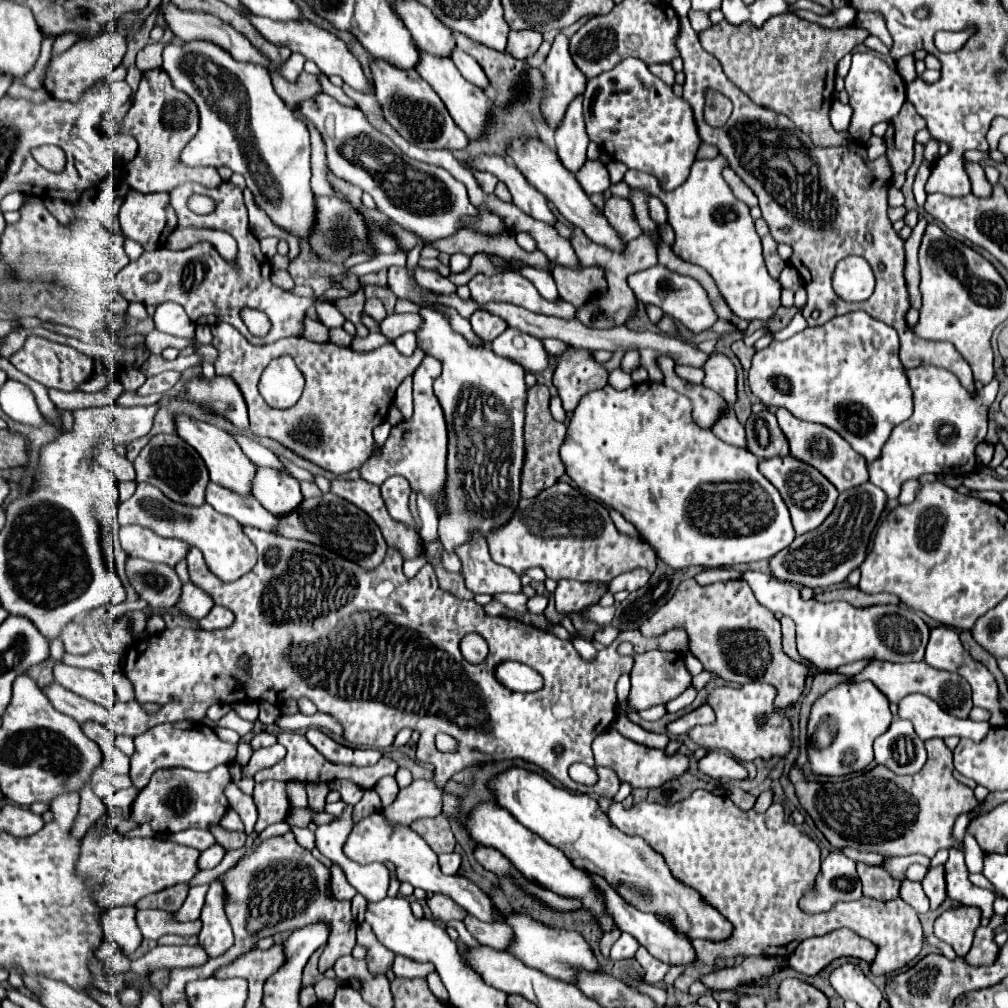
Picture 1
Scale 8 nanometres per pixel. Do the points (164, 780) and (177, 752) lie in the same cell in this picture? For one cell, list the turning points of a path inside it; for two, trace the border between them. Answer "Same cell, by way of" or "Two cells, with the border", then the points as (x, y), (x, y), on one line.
Two cells, with the border (140, 790), (143, 790), (149, 784), (151, 777), (157, 771), (163, 769), (180, 767), (201, 773), (210, 772), (213, 769)

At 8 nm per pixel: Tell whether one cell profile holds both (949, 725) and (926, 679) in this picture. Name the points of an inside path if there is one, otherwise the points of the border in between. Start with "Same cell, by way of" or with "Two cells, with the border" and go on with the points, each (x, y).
Two cells, with the border (898, 704), (904, 696), (920, 693), (928, 696), (929, 699), (935, 700), (944, 712), (956, 716), (956, 718), (969, 718)

